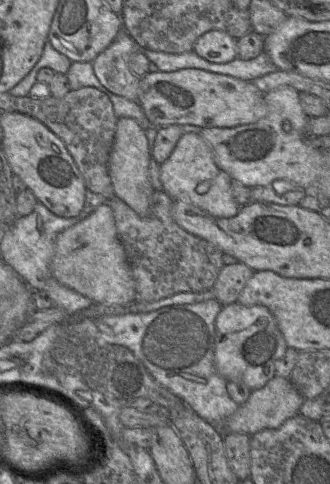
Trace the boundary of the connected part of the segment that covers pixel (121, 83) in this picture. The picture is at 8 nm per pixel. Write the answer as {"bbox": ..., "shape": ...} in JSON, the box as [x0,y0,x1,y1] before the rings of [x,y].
{"bbox":[93,30,140,102],"shape":[[[122,30],[115,40],[93,60],[94,73],[112,93],[138,102],[140,77],[129,69],[130,56],[139,50],[135,41]]]}

